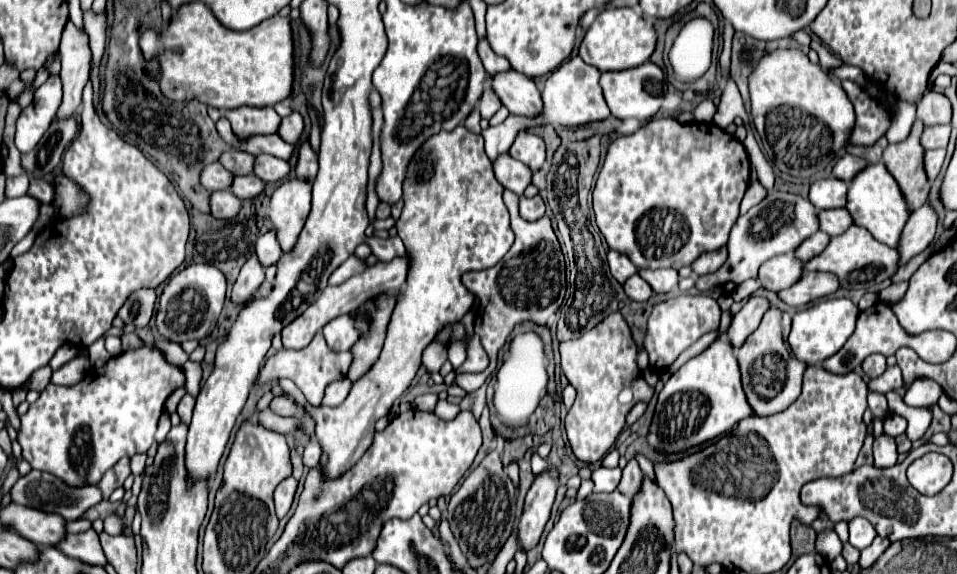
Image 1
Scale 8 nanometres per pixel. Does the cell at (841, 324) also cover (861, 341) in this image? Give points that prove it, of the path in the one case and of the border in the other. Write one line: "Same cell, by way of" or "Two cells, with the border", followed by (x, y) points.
Two cells, with the border (821, 366), (825, 359), (831, 358), (835, 353), (838, 353), (841, 347), (853, 336), (860, 312)

